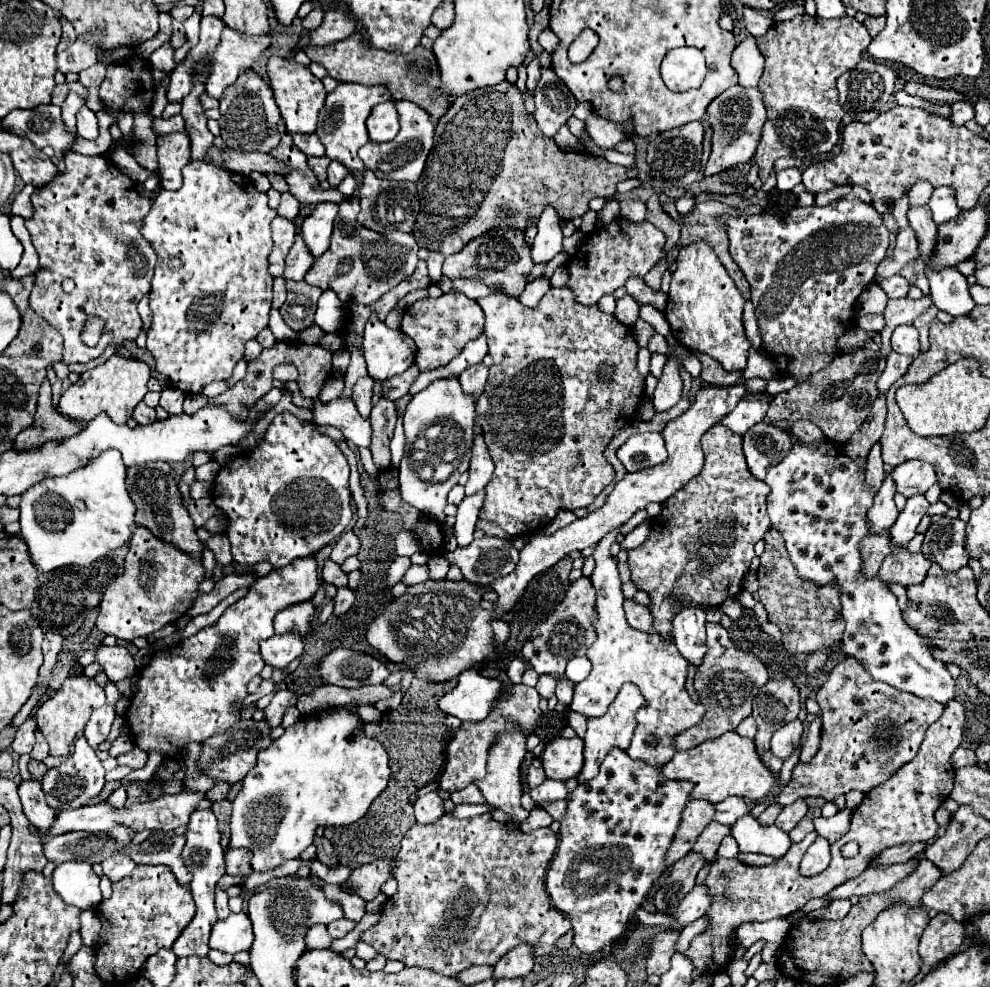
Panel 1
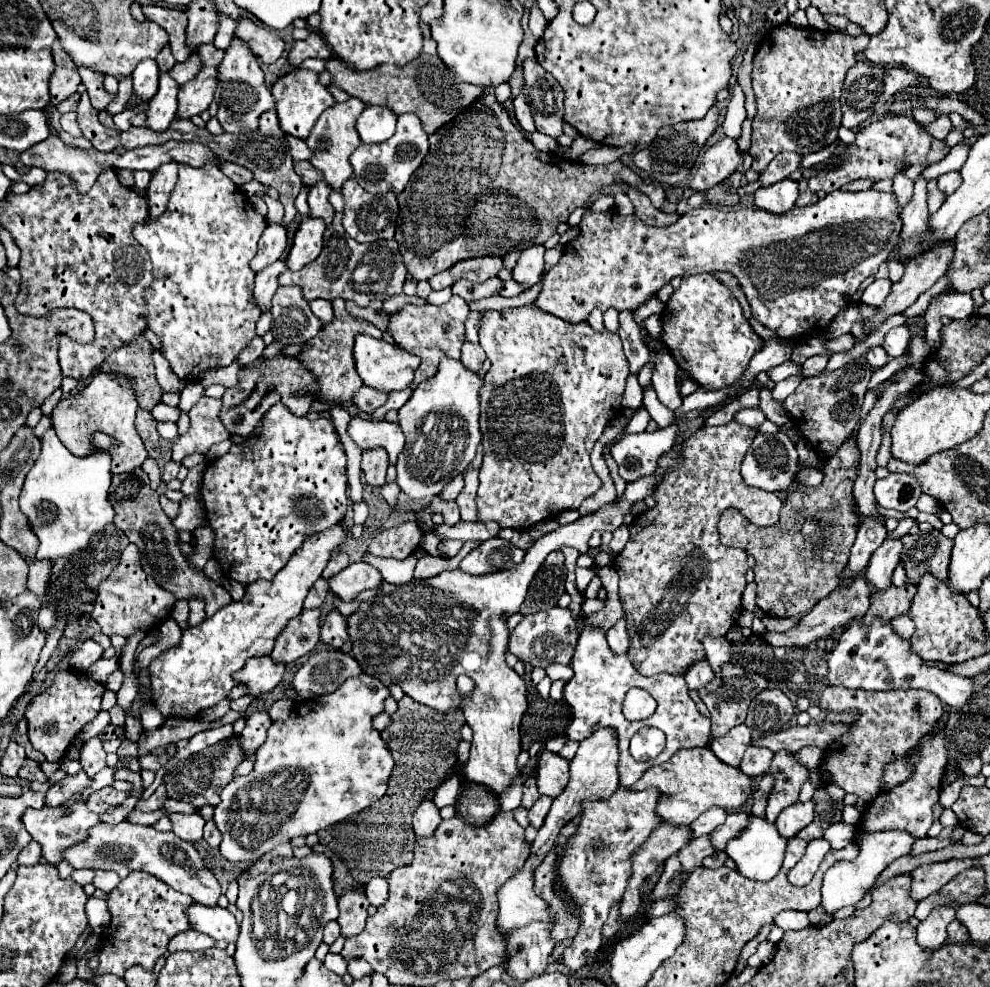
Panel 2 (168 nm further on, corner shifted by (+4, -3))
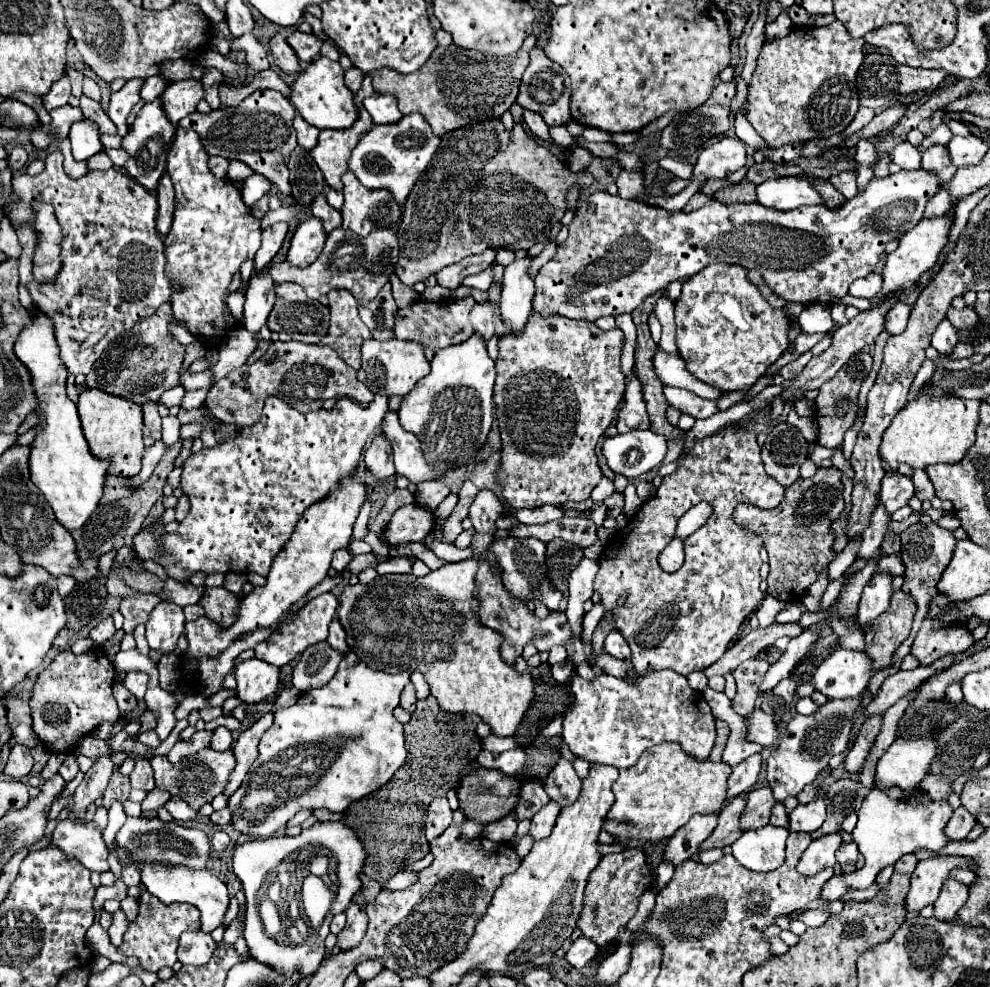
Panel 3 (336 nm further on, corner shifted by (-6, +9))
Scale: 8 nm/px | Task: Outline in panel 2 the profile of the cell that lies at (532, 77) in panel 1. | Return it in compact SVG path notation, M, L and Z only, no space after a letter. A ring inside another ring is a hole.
M518 95L512 103L514 103L514 117L516 117L518 125L520 125L526 133L534 133L536 127L534 127L534 119L532 119L530 107L528 107L528 103L526 103L526 97Z

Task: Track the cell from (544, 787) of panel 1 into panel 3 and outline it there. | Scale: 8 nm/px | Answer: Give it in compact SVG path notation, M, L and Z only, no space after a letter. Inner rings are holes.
M548 801L548 805L544 805L534 817L532 817L532 825L530 825L530 835L534 839L542 839L548 837L548 833L552 831L556 817L560 813L560 805L556 805L556 801Z

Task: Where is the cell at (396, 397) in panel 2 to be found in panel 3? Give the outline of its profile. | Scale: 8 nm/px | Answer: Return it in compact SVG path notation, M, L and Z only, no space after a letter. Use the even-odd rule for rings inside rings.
M274 395L268 397L268 399L266 399L266 405L264 405L264 411L262 411L262 417L260 417L260 421L258 421L256 425L244 427L244 429L240 431L240 435L238 435L234 441L218 443L218 445L212 447L212 449L202 449L200 453L192 453L192 455L186 459L186 463L184 463L184 467L182 467L184 471L182 471L180 489L190 497L190 505L192 505L192 507L190 507L188 517L180 523L178 531L172 533L172 535L164 535L164 537L162 537L162 551L164 551L164 555L156 557L156 561L162 563L164 569L166 569L166 573L168 573L172 579L176 579L176 581L182 581L184 577L190 577L190 575L196 573L196 571L204 571L204 573L208 573L208 575L210 575L210 573L230 573L230 571L232 571L232 573L258 573L258 575L264 575L264 577L266 577L268 571L270 571L270 567L272 567L272 561L276 559L276 555L284 549L284 545L286 545L288 539L292 537L294 527L296 527L296 523L300 521L302 513L304 513L310 505L314 505L314 503L326 499L332 491L336 491L336 489L340 487L340 481L342 481L344 477L354 475L354 471L356 471L356 467L358 467L358 461L360 461L360 455L362 455L362 449L364 449L368 437L370 437L370 435L374 433L374 429L380 425L384 413L388 411L388 403L390 403L390 397L386 397L386 395L376 395L374 401L372 401L368 407L362 407L360 403L356 403L356 401L348 399L348 397L344 397L344 399L338 399L336 405L334 405L332 409L318 409L318 411L300 413L300 411L292 409L290 405L286 405L282 399L278 399L278 397L274 397Z

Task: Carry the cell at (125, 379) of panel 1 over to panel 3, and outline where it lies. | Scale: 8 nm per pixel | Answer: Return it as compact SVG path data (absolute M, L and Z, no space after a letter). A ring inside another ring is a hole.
M88 389L80 393L76 401L76 409L80 415L80 423L84 429L84 437L94 457L110 457L110 475L132 477L140 471L140 459L144 451L142 441L142 427L144 427L144 413L138 403L132 403L124 397L116 397L106 393L104 389Z

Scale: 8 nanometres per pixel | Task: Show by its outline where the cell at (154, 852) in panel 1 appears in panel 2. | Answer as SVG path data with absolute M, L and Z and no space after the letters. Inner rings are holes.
M122 821L120 825L104 825L98 823L96 829L90 829L90 837L84 843L70 847L64 853L64 859L74 869L110 869L124 879L130 871L146 871L172 889L182 887L182 893L190 895L194 901L202 905L216 905L220 897L220 883L216 877L206 869L204 859L200 857L198 849L188 841L182 841L172 831L160 833L154 827L132 825L130 821Z

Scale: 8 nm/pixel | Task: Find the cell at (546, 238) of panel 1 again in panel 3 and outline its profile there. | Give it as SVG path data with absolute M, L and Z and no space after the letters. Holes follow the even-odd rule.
M526 255L522 259L516 259L510 263L502 277L502 319L508 329L518 331L522 329L524 321L532 313L532 297L536 293L534 279L528 273L528 267L532 265L534 257Z

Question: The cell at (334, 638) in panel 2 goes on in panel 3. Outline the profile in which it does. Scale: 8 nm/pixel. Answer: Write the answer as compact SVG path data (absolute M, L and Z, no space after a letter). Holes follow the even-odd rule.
M334 619L332 623L330 623L330 635L328 635L328 639L326 639L334 649L338 649L338 651L342 651L342 653L348 653L348 643L346 643L346 631L344 631L344 627L342 627L342 623L340 623L340 619Z

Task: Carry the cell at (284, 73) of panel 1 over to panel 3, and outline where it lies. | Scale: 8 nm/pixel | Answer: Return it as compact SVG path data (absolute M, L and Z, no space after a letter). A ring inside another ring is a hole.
M318 57L314 59L292 83L292 93L290 101L294 103L296 111L308 121L310 125L318 129L346 129L350 127L356 117L356 105L354 105L354 95L352 91L344 85L344 71L338 61L330 61L328 57Z

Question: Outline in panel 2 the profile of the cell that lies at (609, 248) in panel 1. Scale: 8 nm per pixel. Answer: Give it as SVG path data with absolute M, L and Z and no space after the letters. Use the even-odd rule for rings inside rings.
M868 189L858 193L834 191L814 205L794 207L784 215L774 215L760 209L732 211L698 207L690 209L668 227L650 227L636 215L624 217L620 213L612 213L612 209L594 213L588 207L578 229L578 237L564 247L560 261L542 277L542 287L534 301L538 309L544 309L546 313L564 321L582 323L588 319L594 307L602 311L608 311L610 307L616 311L634 311L650 297L656 297L658 291L674 277L726 271L740 281L752 307L752 317L764 327L778 331L780 339L794 343L808 335L822 335L836 313L850 303L862 281L876 275L878 267L890 257L900 241L902 219L894 193Z

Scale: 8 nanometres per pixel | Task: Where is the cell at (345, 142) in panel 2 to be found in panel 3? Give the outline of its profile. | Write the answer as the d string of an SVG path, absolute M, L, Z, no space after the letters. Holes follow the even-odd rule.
M364 77L362 89L354 95L356 109L358 109L358 119L354 121L354 125L348 129L324 129L324 131L320 131L318 145L310 151L316 165L324 173L326 183L336 191L342 191L340 177L342 177L342 173L348 171L348 159L350 159L352 149L356 147L360 137L374 127L372 119L368 117L368 111L362 105L364 97L368 97L372 93L374 93L374 89L370 83L370 77Z

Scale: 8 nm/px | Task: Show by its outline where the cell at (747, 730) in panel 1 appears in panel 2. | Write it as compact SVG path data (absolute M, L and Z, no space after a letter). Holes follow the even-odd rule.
M738 725L734 729L730 729L724 737L718 737L710 743L712 753L726 765L730 767L738 767L746 747L750 745L750 729L746 725Z

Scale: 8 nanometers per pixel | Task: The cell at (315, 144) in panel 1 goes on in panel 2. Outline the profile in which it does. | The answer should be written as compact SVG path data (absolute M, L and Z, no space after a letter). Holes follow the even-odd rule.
M288 135L286 139L288 139L288 143L290 143L290 153L292 153L292 159L294 159L294 161L302 161L302 159L308 161L308 159L312 157L310 147L306 145L306 141L302 141L302 139L298 139L298 137L292 137L292 135Z

